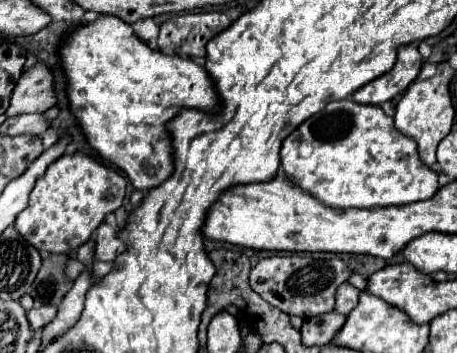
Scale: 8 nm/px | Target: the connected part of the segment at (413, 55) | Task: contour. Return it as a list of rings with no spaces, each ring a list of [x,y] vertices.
[[[400,46],[398,48],[398,60],[394,68],[380,78],[372,80],[370,84],[362,86],[352,94],[352,100],[358,104],[382,104],[386,100],[392,100],[394,96],[402,94],[420,74],[422,56],[416,46]]]

